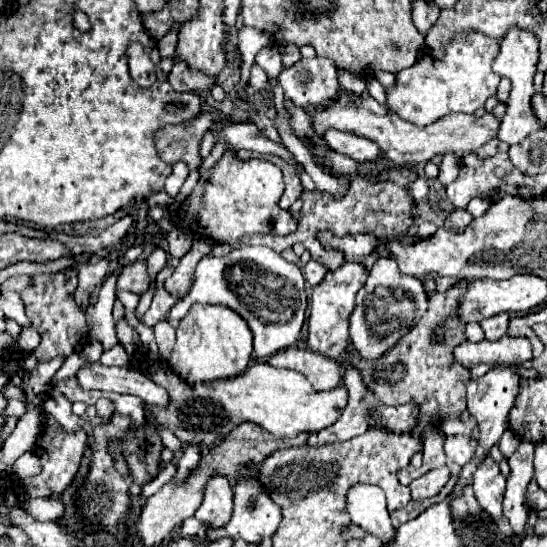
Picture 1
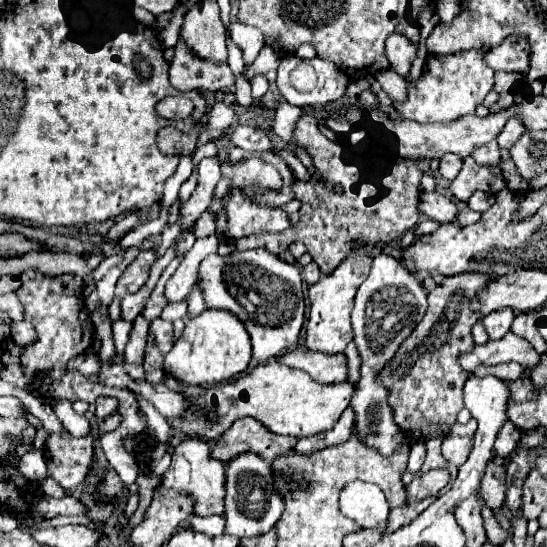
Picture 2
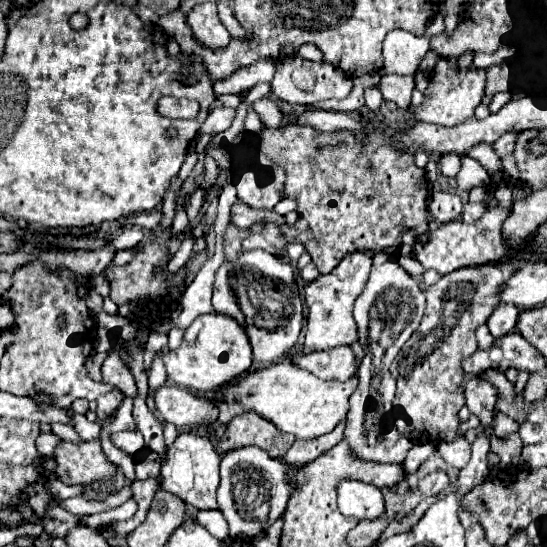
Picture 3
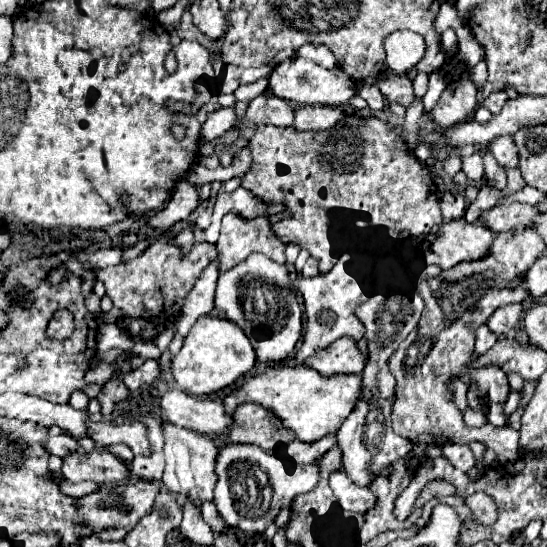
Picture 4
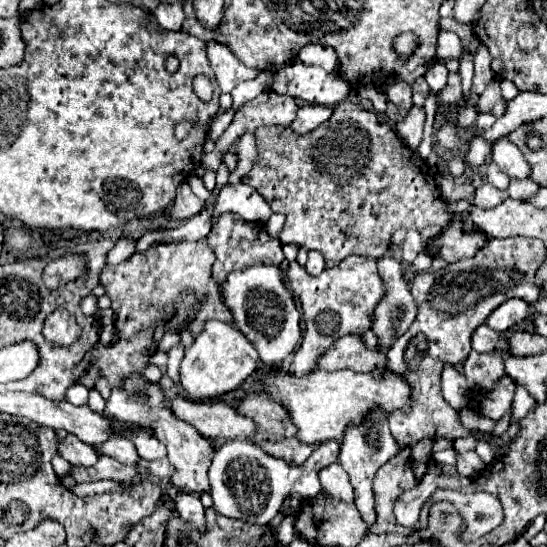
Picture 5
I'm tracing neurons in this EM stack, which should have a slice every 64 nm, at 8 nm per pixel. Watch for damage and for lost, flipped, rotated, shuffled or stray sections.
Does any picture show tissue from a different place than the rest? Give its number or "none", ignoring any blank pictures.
none

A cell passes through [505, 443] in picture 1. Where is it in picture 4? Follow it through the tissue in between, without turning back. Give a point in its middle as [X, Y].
[496, 412]

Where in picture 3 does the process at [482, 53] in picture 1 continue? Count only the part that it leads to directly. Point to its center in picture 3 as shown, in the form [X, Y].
[455, 90]

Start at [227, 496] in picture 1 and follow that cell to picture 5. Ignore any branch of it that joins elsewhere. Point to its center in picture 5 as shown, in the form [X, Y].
[137, 402]

